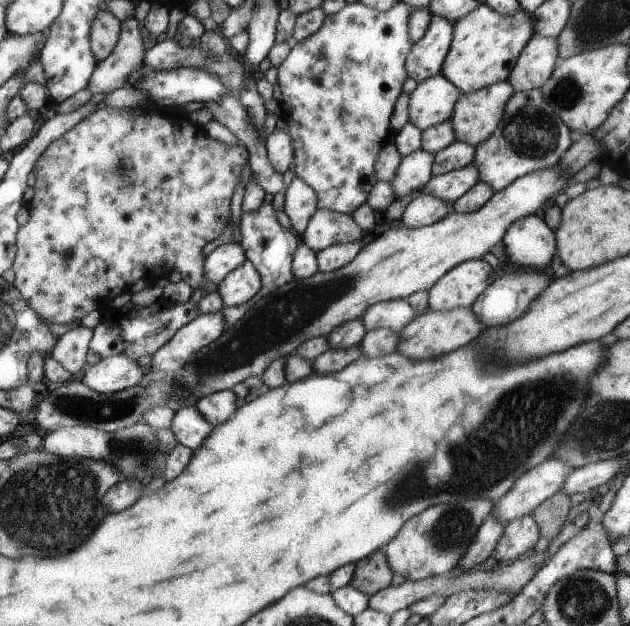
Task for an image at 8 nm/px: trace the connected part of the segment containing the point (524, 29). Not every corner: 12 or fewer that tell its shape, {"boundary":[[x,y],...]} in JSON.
{"boundary":[[486,3],[453,24],[441,73],[461,94],[505,81],[531,13]]}

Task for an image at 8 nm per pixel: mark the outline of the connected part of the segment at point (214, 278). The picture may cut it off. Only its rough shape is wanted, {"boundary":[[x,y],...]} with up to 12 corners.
{"boundary":[[240,243],[222,244],[205,258],[205,277],[220,284],[246,259]]}

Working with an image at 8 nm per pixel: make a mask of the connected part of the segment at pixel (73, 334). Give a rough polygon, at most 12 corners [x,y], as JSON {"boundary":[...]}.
{"boundary":[[91,328],[59,336],[49,356],[70,374],[88,367]]}

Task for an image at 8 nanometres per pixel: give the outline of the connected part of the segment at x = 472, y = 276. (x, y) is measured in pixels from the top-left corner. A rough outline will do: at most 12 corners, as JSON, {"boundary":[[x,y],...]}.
{"boundary":[[470,259],[429,290],[429,308],[468,308],[496,280],[488,262]]}

